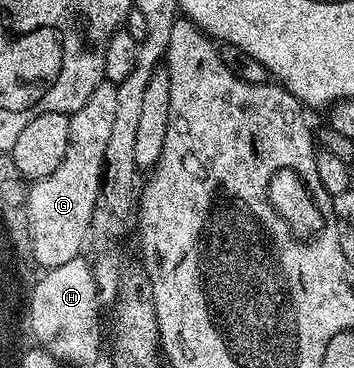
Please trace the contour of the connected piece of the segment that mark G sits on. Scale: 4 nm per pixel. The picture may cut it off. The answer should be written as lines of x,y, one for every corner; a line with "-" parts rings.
105,80
99,88
70,115
70,140
66,156
58,164
57,174
40,183
32,192
31,213
33,238
40,262
62,265
81,257
88,240
90,216
100,195
100,178
104,175
104,157
110,131
114,128
114,115
118,109
118,92
113,83

